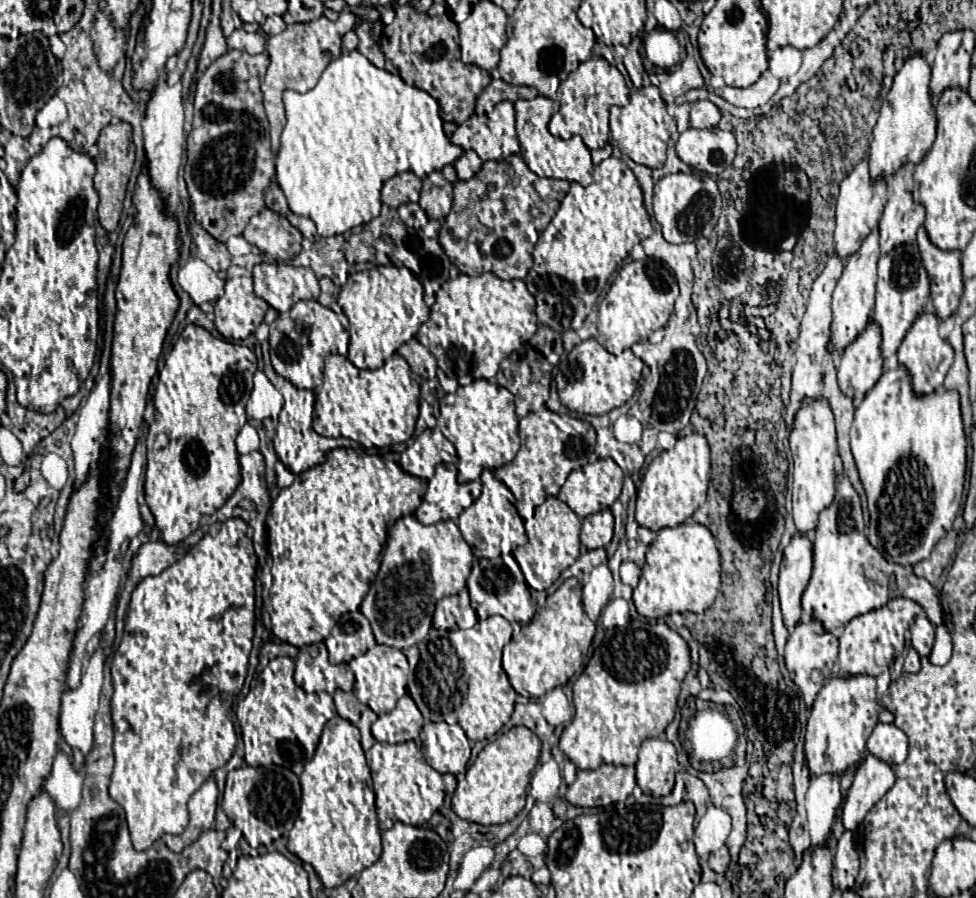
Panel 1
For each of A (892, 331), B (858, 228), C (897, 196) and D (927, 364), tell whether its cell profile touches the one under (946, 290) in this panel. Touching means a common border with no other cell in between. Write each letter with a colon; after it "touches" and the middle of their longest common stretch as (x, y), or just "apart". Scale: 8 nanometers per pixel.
A: touches (925, 272)
B: apart
C: touches (916, 234)
D: touches (935, 315)

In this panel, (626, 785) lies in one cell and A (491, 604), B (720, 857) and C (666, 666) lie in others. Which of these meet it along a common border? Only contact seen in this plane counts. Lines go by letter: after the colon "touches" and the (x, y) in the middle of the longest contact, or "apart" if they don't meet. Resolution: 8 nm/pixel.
A: apart
B: apart
C: touches (606, 763)

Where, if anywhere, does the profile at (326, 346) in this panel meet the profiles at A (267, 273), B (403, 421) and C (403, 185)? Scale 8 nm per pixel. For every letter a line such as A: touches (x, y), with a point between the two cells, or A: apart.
A: touches (296, 302)
B: touches (324, 366)
C: apart

